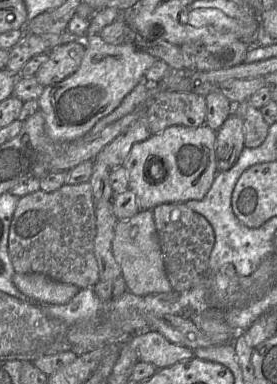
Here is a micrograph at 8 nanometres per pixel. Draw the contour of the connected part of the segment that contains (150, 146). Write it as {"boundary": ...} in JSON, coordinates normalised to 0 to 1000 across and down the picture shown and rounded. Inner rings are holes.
{"boundary":[[[740,323],[715,331],[606,331],[523,367],[484,375],[440,435],[458,448],[462,487],[491,508],[502,547],[549,547],[588,529],[726,521],[787,448],[780,341]],[[552,417],[578,417],[588,427],[596,456],[578,469],[545,471],[538,464],[531,435],[552,427]]]}

